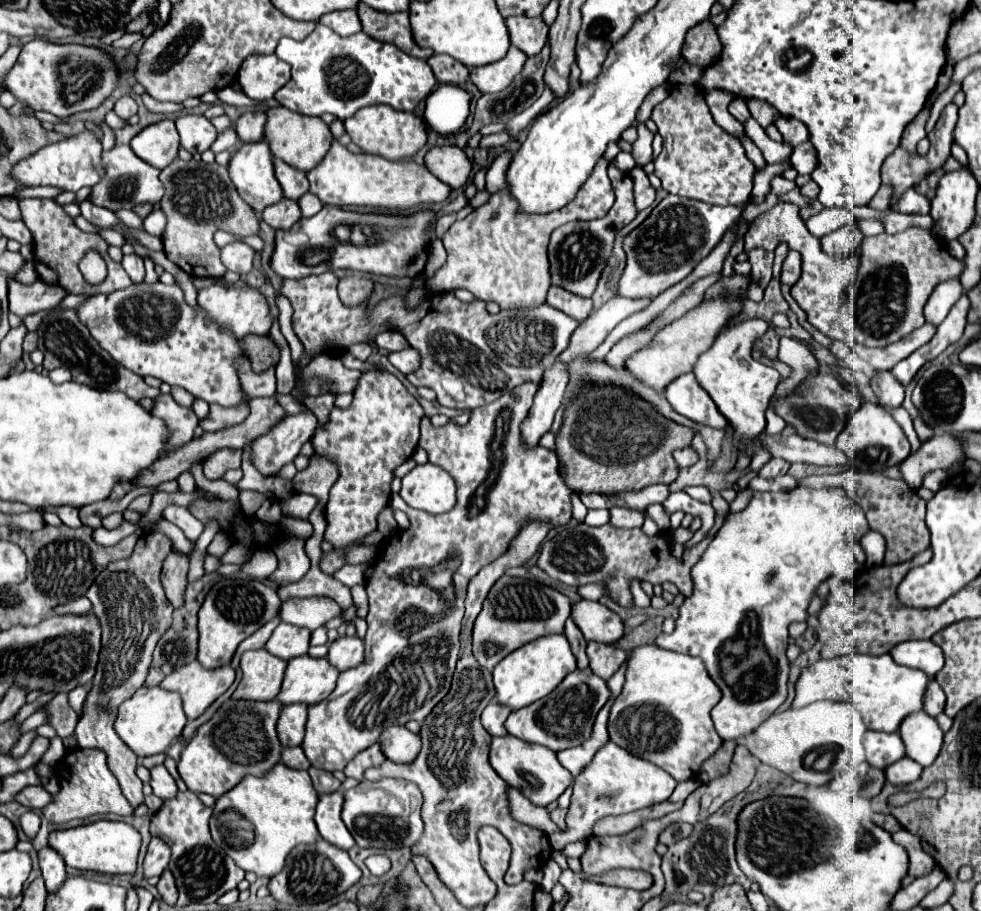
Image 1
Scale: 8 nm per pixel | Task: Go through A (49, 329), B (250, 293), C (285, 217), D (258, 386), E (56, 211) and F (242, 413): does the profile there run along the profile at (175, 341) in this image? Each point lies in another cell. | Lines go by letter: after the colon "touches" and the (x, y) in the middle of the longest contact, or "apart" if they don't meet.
A: touches (103, 347)
B: touches (217, 325)
C: apart
D: touches (243, 389)
E: touches (110, 292)
F: touches (228, 406)

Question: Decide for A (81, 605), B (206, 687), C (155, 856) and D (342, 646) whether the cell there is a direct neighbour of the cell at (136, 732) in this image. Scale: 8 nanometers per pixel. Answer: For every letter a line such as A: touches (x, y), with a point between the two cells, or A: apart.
A: apart
B: touches (180, 698)
C: apart
D: apart

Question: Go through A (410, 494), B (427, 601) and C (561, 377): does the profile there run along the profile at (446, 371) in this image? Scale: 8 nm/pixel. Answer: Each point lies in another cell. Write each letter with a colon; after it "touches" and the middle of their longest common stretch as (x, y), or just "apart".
A: apart
B: touches (505, 392)
C: touches (547, 370)

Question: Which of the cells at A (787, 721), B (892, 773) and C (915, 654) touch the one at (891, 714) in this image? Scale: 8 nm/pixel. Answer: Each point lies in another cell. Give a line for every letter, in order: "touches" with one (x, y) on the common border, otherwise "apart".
A: touches (860, 716)
B: apart
C: touches (909, 666)

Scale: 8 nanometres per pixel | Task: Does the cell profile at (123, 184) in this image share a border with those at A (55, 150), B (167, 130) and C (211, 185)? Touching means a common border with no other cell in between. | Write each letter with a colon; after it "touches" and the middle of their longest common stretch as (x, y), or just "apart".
A: touches (102, 168)
B: touches (143, 159)
C: touches (163, 186)

